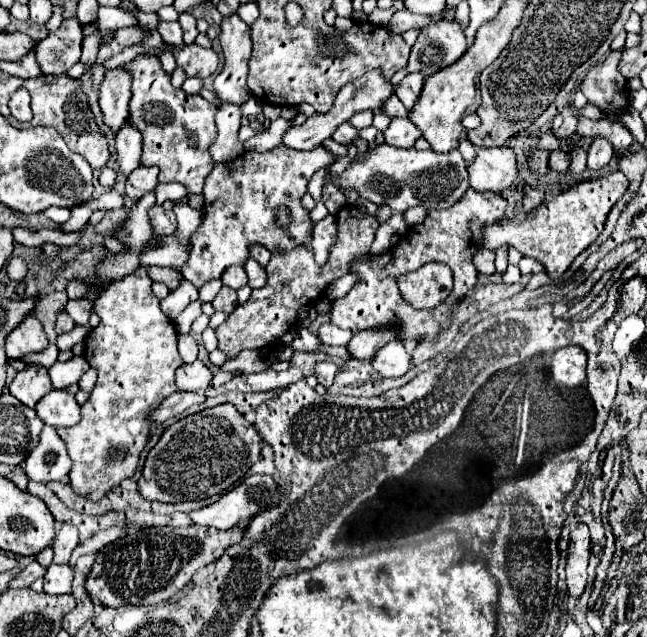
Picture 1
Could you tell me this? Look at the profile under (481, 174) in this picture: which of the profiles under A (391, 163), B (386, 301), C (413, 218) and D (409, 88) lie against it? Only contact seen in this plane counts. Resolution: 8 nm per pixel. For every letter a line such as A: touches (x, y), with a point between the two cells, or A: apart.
A: touches (468, 176)
B: touches (484, 191)
C: apart
D: apart

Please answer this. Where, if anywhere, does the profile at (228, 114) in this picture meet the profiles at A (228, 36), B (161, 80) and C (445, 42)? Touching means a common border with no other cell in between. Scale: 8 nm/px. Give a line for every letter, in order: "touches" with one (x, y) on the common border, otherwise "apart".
A: touches (230, 103)
B: touches (216, 136)
C: apart

